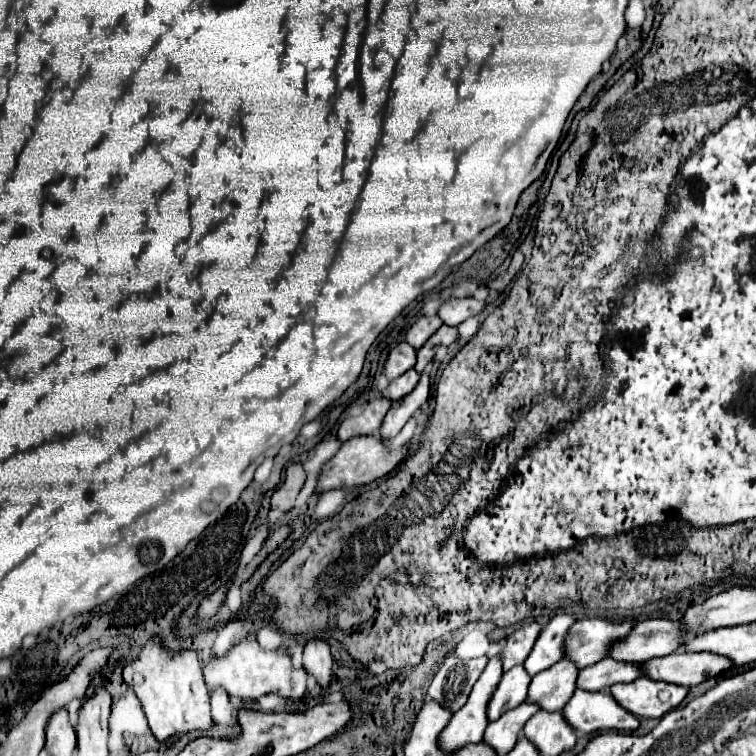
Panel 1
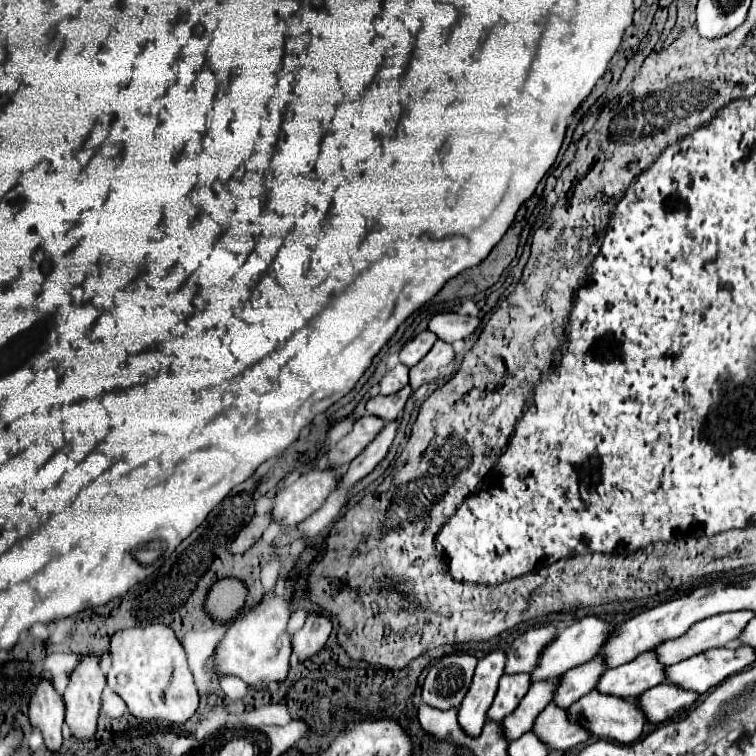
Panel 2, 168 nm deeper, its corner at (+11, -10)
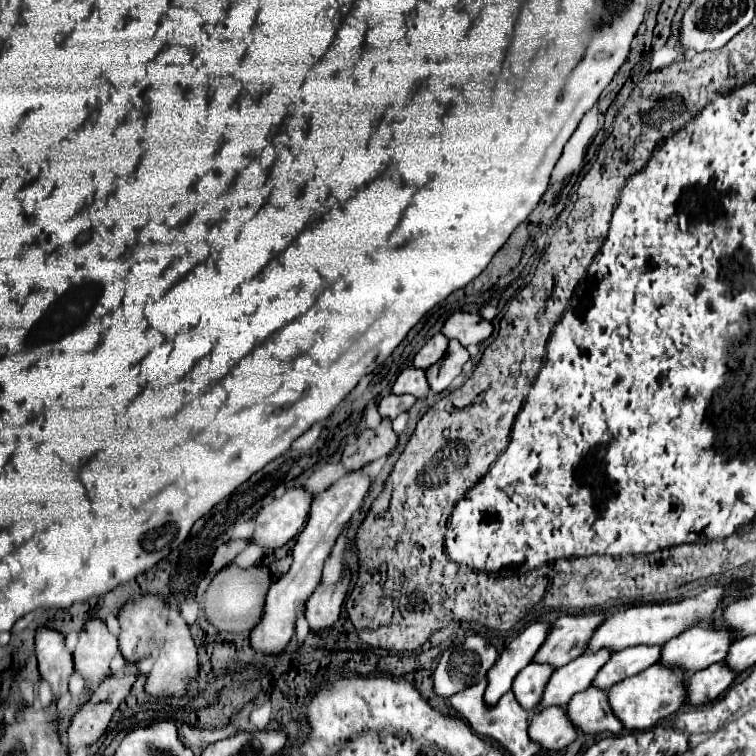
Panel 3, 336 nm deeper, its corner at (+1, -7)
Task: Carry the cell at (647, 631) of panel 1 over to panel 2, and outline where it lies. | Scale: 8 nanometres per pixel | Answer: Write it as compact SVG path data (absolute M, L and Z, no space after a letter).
M738 610L738 612L724 612L716 614L712 618L704 618L696 622L686 634L680 638L668 640L656 648L658 660L664 666L682 662L694 654L702 654L710 648L722 648L736 638L740 638L740 630L754 618L754 612L750 610Z

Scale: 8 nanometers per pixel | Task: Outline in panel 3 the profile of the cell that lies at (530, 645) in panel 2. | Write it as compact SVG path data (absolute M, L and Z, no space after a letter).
M604 613L558 617L548 631L550 635L540 645L540 649L536 651L532 661L546 663L554 669L570 663L584 651L586 639L590 639L590 633L594 633L596 625L604 617L606 617Z

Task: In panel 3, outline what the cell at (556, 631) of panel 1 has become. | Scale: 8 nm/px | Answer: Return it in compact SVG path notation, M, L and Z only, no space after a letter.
M706 587L700 595L684 599L680 603L656 603L656 605L634 605L622 611L616 611L612 615L608 615L598 629L594 631L594 635L588 639L586 643L586 651L584 653L596 653L600 649L608 649L608 651L622 651L626 647L632 645L662 645L668 639L672 639L674 635L680 635L682 631L698 625L698 623L712 623L714 613L722 613L722 595L726 587Z

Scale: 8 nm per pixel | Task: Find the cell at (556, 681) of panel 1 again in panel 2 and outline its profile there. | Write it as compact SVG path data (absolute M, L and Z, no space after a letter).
M602 656L592 658L590 662L568 670L566 674L562 674L562 684L556 688L554 694L554 702L562 708L572 706L576 700L580 700L584 694L588 694L590 690L596 688L596 682L600 680L600 674L604 674L606 664Z

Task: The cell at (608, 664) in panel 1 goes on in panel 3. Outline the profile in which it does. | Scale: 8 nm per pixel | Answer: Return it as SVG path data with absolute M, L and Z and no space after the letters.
M692 627L662 645L658 663L662 667L674 667L686 673L694 673L722 661L730 643L732 641L728 637L728 631L714 627Z

